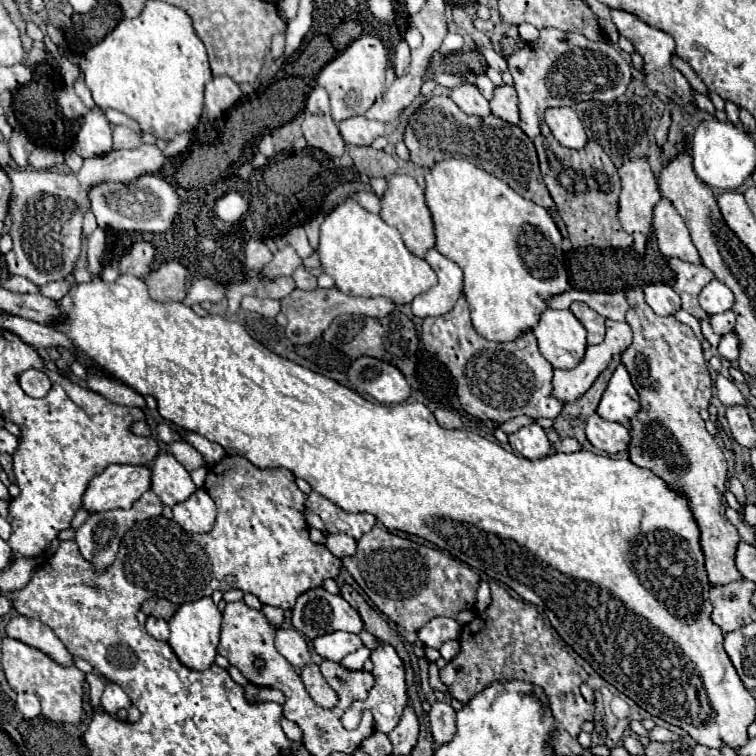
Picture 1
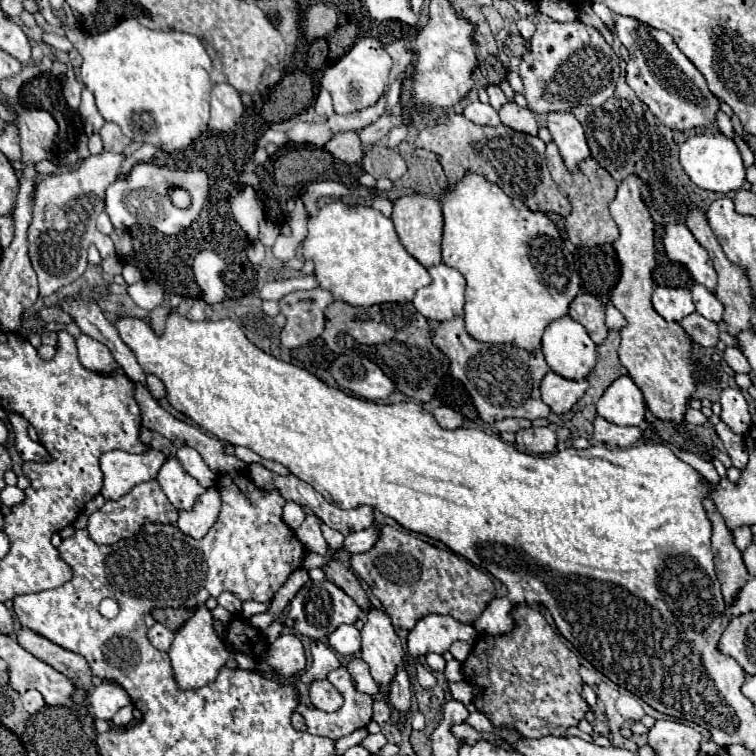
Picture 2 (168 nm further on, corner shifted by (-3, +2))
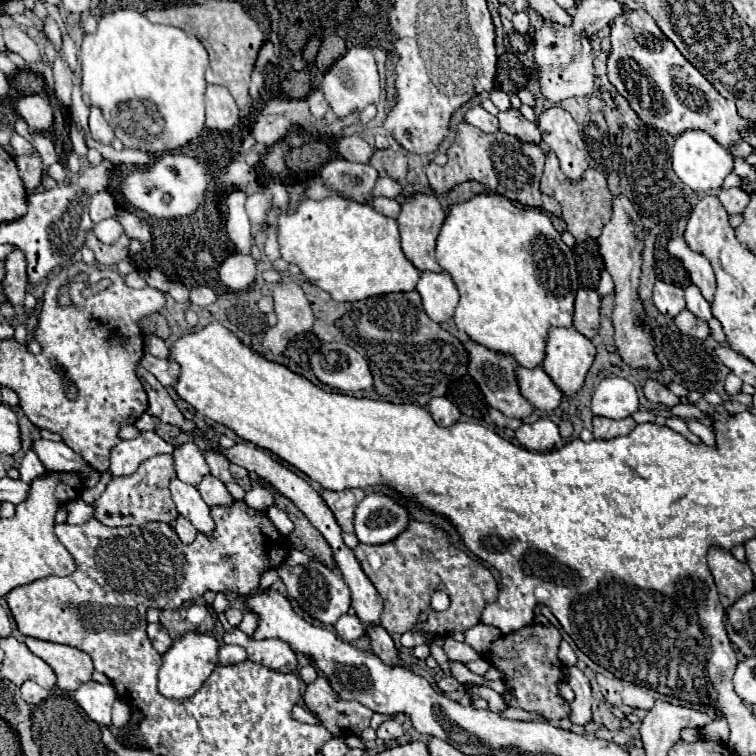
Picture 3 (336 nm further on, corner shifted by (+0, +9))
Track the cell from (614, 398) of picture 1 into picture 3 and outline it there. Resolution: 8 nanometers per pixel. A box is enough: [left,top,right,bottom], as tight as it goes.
[592,378,638,420]

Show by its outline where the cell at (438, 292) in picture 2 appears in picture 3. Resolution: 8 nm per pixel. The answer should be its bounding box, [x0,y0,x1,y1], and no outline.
[416,272,458,322]

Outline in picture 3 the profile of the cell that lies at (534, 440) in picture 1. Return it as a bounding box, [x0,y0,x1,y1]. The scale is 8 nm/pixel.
[516,418,562,452]

